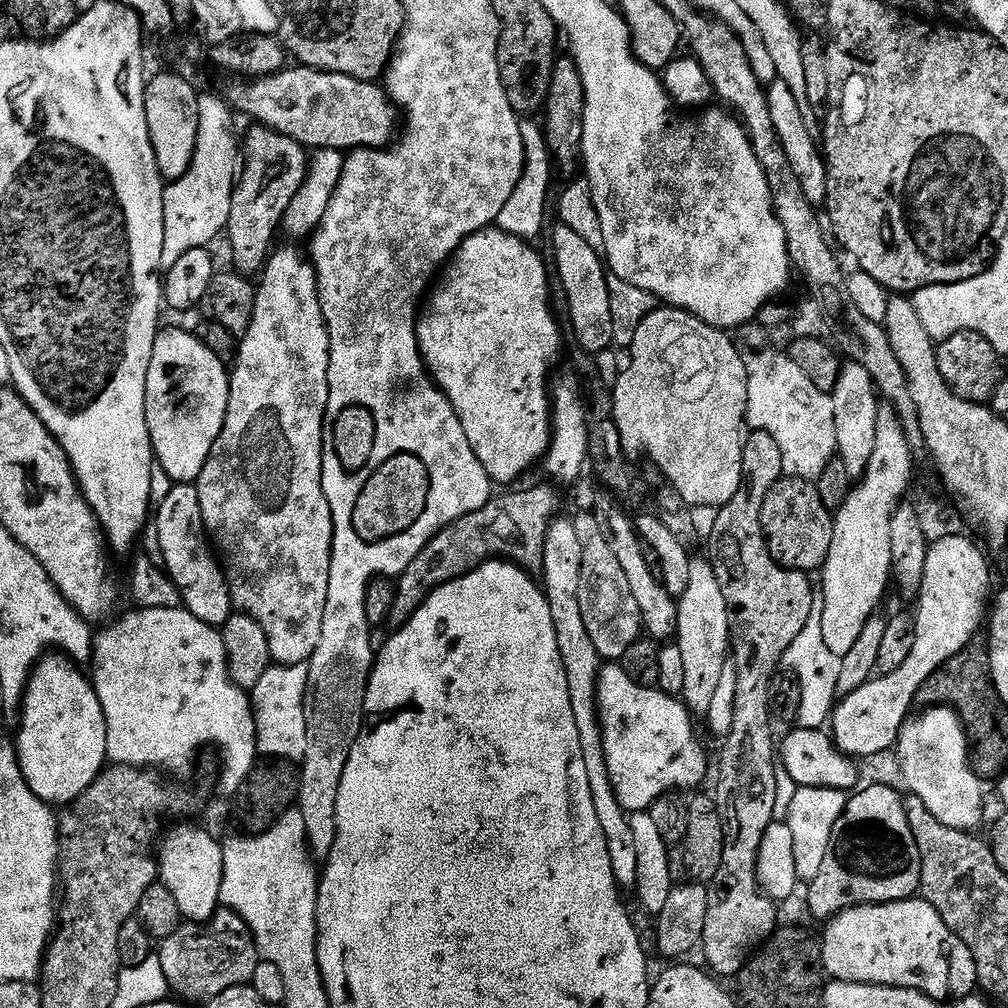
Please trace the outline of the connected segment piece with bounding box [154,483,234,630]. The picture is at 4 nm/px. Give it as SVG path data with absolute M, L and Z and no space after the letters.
M173 483L171 487L154 512L154 526L158 530L154 544L160 547L160 556L164 559L162 568L180 591L182 607L212 628L223 629L226 621L234 615L234 605L221 561L204 530L198 490L195 483Z

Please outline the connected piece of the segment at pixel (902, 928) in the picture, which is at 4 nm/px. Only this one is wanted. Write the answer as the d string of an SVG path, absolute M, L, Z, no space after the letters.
M922 898L899 900L889 904L859 904L857 908L839 912L827 921L825 928L828 929L825 930L824 936L822 935L820 949L824 959L824 971L832 980L909 988L941 1002L964 1000L977 991L974 958L966 942L962 942L962 938L958 938L958 934L954 934L954 930L946 926L938 910L934 910L934 906L930 906L930 902Z

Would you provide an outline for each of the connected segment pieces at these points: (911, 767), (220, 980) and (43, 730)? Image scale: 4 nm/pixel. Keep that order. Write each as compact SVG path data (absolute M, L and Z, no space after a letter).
M937 706L935 708L924 708L921 716L913 715L905 723L904 729L900 731L900 738L894 745L894 753L900 759L900 772L908 783L907 791L911 795L922 798L926 810L942 822L942 826L950 826L954 830L972 832L980 824L984 816L984 792L980 789L981 777L977 776L973 765L970 763L970 736L964 733L965 721L954 708Z
M227 906L221 907L208 923L185 923L170 938L159 941L158 955L169 989L184 1000L201 1002L212 1000L222 990L248 984L258 963L256 941L248 931L248 923Z
M45 654L28 677L24 699L18 713L20 733L14 736L20 769L36 797L49 806L67 806L76 801L92 785L109 763L107 754L106 715L95 686L77 661L63 654Z

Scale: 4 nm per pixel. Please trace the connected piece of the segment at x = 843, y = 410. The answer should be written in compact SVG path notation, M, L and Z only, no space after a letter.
M848 362L841 367L840 377L830 393L834 406L834 434L836 450L845 463L852 478L863 476L870 462L870 454L874 452L874 434L878 420L878 410L882 407L881 397L876 391L876 383L862 366Z

